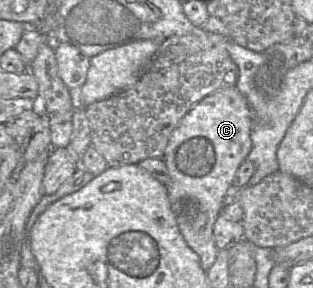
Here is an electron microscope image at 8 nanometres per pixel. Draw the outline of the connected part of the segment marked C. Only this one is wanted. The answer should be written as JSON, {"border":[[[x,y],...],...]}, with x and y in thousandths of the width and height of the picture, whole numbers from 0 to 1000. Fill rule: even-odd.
{"border":[[[754,299],[693,313],[677,326],[658,333],[645,347],[639,347],[633,358],[626,358],[607,378],[607,385],[578,413],[578,420],[569,427],[562,444],[546,462],[537,503],[524,528],[521,556],[534,573],[543,611],[543,632],[527,646],[534,656],[546,726],[553,733],[553,743],[559,747],[575,809],[581,813],[601,854],[636,889],[642,927],[658,944],[684,917],[696,882],[696,861],[690,854],[684,823],[684,778],[693,764],[693,753],[703,747],[703,729],[709,722],[709,705],[719,681],[732,674],[738,663],[744,663],[744,628],[757,590],[764,587],[770,569],[789,552],[789,542],[805,517],[802,458],[808,424],[812,424],[808,392],[805,382],[799,378],[792,351],[776,333],[776,326],[757,309]]]}

